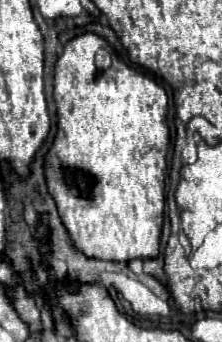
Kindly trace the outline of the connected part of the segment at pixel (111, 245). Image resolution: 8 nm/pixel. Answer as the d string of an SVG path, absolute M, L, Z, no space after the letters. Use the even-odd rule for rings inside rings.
M87 31L73 37L57 59L53 95L57 103L57 135L45 155L45 181L73 247L85 257L101 261L155 259L163 225L169 153L169 99L165 89L151 75L119 61L101 35Z

